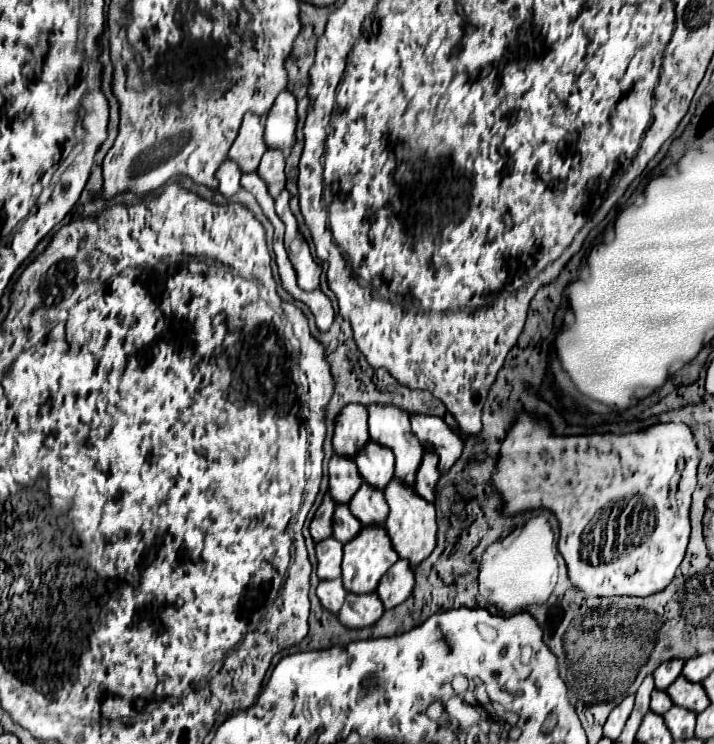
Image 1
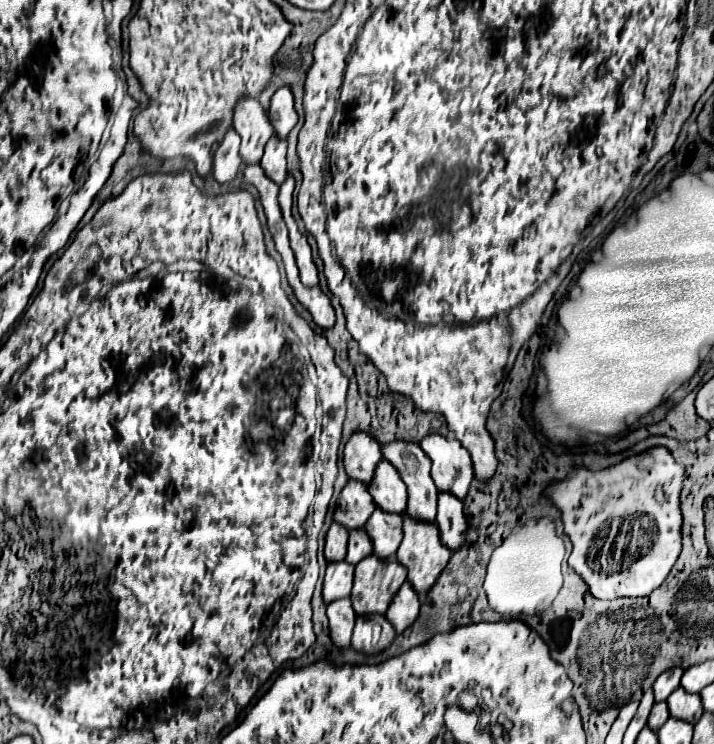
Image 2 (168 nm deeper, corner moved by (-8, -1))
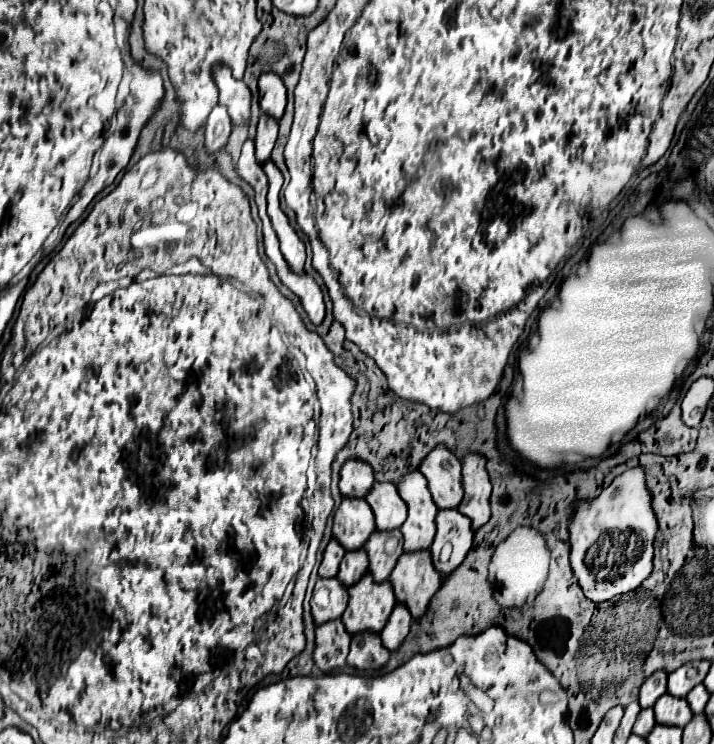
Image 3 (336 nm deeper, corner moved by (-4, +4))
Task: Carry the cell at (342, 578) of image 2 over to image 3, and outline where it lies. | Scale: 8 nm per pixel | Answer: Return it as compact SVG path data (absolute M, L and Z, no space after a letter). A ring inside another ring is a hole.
M319 579L311 603L315 625L339 619L345 607L347 607L347 589L339 583L339 579Z

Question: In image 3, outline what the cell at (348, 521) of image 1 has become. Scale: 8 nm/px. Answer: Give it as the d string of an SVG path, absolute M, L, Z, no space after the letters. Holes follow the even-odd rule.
M347 551L343 557L343 563L339 567L339 575L337 579L345 585L351 587L355 583L359 583L359 577L363 577L367 573L367 553L361 551Z

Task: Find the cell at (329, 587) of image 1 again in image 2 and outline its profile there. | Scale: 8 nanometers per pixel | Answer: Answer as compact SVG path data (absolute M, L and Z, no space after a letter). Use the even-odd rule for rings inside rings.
M345 596L343 600L333 600L327 606L327 618L331 628L331 638L339 648L347 648L351 644L351 632L355 622L355 610L351 608L349 596Z

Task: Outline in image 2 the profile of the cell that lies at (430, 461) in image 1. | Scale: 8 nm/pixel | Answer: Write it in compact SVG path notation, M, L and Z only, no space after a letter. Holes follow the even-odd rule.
M439 492L437 500L437 518L435 518L441 540L449 550L457 550L463 544L463 532L467 530L467 520L463 514L463 504L455 496L447 496L445 492Z

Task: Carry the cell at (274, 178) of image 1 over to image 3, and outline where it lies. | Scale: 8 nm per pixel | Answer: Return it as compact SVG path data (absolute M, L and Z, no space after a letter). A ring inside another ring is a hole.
M261 113L259 117L259 125L257 125L257 135L255 135L255 155L259 159L259 163L263 163L265 159L269 159L271 155L271 149L277 141L277 119L267 115L267 113Z

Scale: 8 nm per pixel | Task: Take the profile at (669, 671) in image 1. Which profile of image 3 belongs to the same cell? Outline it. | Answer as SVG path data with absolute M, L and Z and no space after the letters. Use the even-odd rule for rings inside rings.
M655 671L651 677L645 679L639 691L639 705L643 709L653 707L655 701L667 691L667 673L665 671Z

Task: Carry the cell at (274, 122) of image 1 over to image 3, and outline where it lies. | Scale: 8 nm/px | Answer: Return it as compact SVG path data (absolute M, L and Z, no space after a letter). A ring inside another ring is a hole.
M263 73L259 75L259 105L267 115L281 119L287 105L287 89L279 75Z

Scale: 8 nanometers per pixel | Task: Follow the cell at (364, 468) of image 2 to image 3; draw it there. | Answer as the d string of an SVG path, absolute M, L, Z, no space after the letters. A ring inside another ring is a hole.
M347 461L341 469L341 497L365 497L373 487L373 469L363 461Z

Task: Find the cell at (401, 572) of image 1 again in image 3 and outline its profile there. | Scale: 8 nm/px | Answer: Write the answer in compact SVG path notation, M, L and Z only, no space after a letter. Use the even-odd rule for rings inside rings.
M395 605L385 629L381 631L381 641L389 651L397 651L399 645L405 641L409 627L411 627L411 613L403 605Z

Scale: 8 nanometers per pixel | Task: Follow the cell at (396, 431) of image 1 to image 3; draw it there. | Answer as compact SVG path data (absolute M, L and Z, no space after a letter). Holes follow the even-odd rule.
M411 471L403 475L397 489L409 509L407 521L401 525L401 533L405 537L403 549L405 553L425 551L433 543L437 515L435 503L427 487L427 479L421 475L421 471Z

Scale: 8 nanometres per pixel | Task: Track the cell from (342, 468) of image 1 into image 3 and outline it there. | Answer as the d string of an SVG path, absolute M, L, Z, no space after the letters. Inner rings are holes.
M343 499L333 519L333 537L347 551L357 551L375 531L375 517L365 499Z

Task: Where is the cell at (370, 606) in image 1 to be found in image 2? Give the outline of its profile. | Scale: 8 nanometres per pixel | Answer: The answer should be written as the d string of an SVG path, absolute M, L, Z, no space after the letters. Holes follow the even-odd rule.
M371 614L371 616L357 616L351 646L355 650L363 650L367 654L377 654L391 644L395 638L395 630L385 616Z

